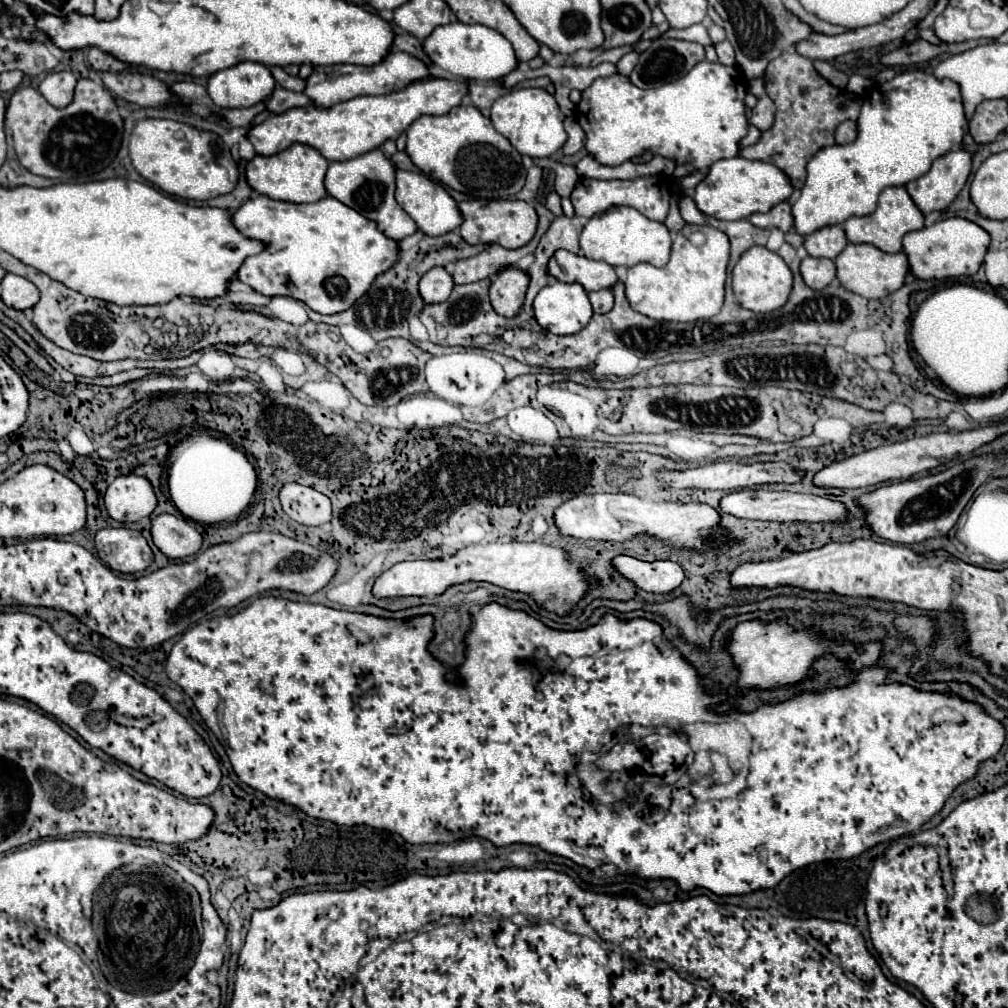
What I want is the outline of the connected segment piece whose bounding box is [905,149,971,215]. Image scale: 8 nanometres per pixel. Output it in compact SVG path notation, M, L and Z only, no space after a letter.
M953 149L935 159L931 169L917 181L905 185L911 199L917 199L917 207L923 215L931 211L943 211L959 195L971 173L971 153L965 149Z

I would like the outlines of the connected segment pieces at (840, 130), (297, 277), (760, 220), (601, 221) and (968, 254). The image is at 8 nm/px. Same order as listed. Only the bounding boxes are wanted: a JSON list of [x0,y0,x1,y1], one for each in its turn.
[[835,121,857,143],[233,195,399,315],[749,201,793,231],[581,207,671,267],[903,217,991,279]]

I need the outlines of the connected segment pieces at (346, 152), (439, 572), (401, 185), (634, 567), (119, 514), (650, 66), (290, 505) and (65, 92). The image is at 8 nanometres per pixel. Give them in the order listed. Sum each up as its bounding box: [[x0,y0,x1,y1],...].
[[247,77,467,161],[373,543,589,615],[395,171,463,237],[611,555,683,593],[105,475,157,523],[629,39,705,89],[279,483,333,525],[39,71,75,109]]

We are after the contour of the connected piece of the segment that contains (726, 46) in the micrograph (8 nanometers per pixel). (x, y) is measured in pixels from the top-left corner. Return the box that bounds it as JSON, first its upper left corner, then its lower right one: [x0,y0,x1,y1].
[715,41,735,65]

